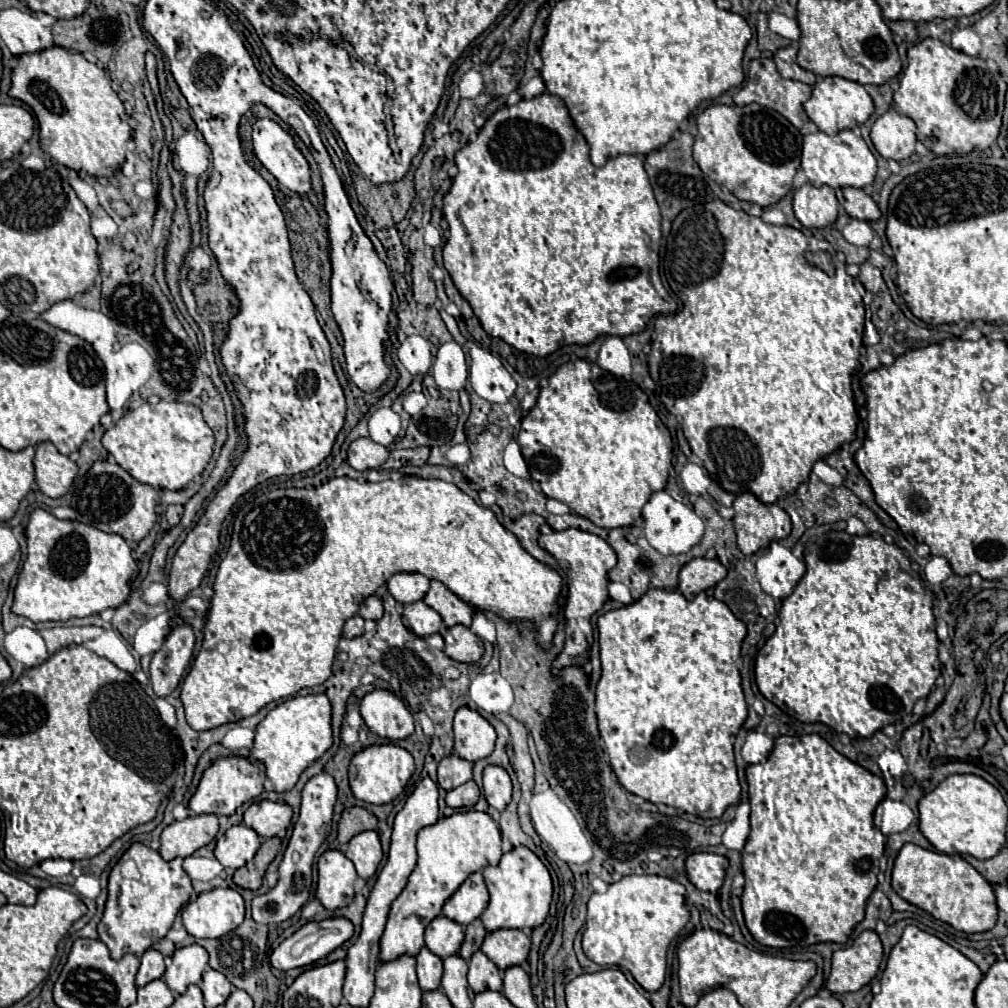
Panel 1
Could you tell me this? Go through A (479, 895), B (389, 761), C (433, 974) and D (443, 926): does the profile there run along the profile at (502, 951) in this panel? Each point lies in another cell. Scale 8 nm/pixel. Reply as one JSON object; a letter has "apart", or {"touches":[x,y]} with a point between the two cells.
{"A":"apart","B":"apart","C":"apart","D":"apart"}

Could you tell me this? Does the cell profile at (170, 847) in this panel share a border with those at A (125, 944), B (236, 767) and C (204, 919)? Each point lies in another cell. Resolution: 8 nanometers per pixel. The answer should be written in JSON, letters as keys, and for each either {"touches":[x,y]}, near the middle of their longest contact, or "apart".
{"A":{"touches":[168,859]},"B":{"touches":[204,813]},"C":"apart"}

